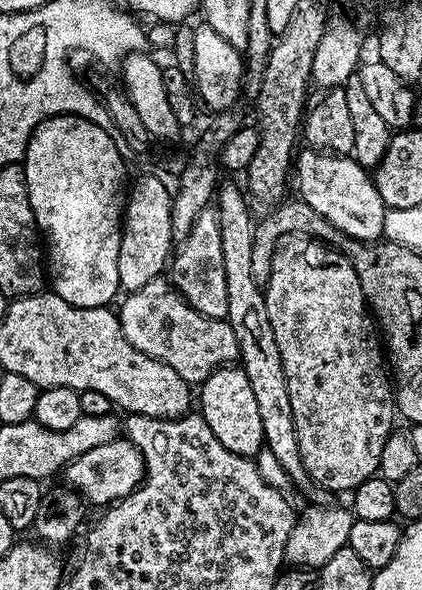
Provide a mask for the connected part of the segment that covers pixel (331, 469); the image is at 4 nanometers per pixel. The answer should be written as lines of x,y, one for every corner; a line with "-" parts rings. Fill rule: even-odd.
290,235
271,256
263,290
267,317
283,361
283,377
287,377
287,397
291,401
291,417
295,421
295,437
299,437
299,457
303,461
303,469
307,469
318,487
326,487
330,493
352,492
354,487
377,475
376,458
357,459
353,442
360,435
365,435
366,441
373,443
372,454
381,455
387,437
394,430
395,418
395,387
387,370
374,316
359,285
359,277
351,261
347,261
340,251
307,235

